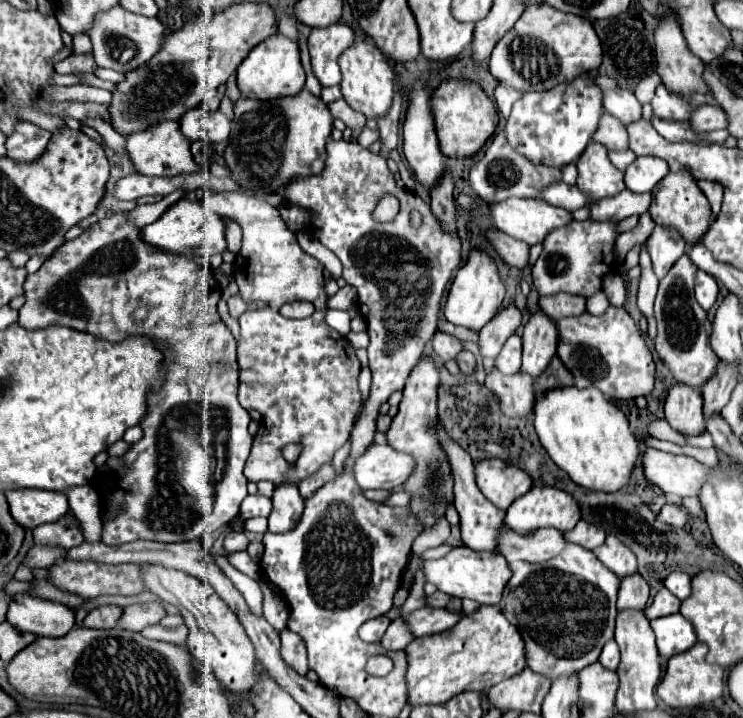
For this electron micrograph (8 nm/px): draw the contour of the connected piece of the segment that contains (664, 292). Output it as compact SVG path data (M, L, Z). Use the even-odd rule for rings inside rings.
M684 253L668 271L668 275L660 281L658 295L654 301L654 317L658 325L654 349L660 361L674 375L676 383L684 383L690 387L700 387L702 383L706 383L708 375L716 371L716 363L718 363L718 357L708 343L712 333L712 323L706 317L706 311L696 303L692 295L696 271L698 267L688 259L688 253Z

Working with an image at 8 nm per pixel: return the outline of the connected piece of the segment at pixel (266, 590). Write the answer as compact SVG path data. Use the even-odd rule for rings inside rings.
M258 579L262 593L264 593L264 607L262 607L262 615L264 619L280 633L286 627L286 619L288 619L288 607L284 603L284 599L278 595L278 591L266 583L264 579Z

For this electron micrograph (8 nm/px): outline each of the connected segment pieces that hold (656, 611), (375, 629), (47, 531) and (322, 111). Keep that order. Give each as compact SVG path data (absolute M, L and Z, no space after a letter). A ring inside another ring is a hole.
M660 589L652 601L650 607L646 607L646 617L648 619L656 619L656 617L666 617L672 613L678 613L680 609L680 599L676 595L672 595L668 589Z
M388 615L376 617L376 619L372 619L372 621L368 621L368 623L364 623L360 627L360 637L364 637L366 643L380 641L380 637L384 635L384 631L386 631L388 625L390 625L390 617Z
M62 517L56 523L48 523L48 525L40 525L34 529L34 539L36 543L54 543L60 547L76 547L78 543L84 541L82 537L82 529L76 523L74 517Z
M306 89L300 95L274 101L238 99L234 103L228 147L224 149L224 161L232 179L256 197L264 197L272 193L282 195L284 185L294 181L296 175L320 175L328 157L326 141L332 131L332 121L322 99Z

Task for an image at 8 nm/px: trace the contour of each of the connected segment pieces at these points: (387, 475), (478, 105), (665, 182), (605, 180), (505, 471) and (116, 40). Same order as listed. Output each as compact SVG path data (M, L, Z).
M372 445L354 463L354 477L362 489L396 489L412 473L416 461L408 453L394 451L390 445Z
M460 79L442 81L442 85L432 93L430 109L434 117L434 129L440 141L440 149L446 157L468 159L472 157L496 131L498 113L490 97L476 83L464 83Z
M668 173L654 189L652 189L652 205L648 209L656 225L674 229L684 237L686 245L696 245L704 237L704 233L710 229L714 217L710 211L710 203L696 185L696 179L688 173Z
M590 141L578 163L578 187L592 201L612 197L624 189L624 173L618 171L610 159L608 149L602 143Z
M484 459L476 463L476 483L484 497L502 511L506 511L514 499L532 489L530 475L502 459Z
M114 5L108 11L96 13L94 23L88 29L88 37L92 41L92 53L98 67L128 73L146 63L160 49L164 39L164 25L158 21L158 17L136 15L126 11L122 5Z

